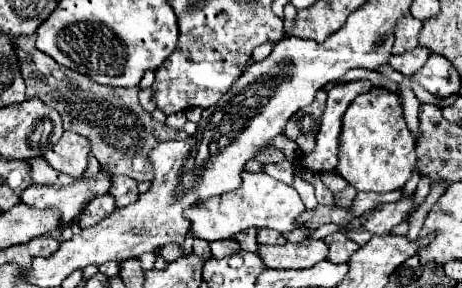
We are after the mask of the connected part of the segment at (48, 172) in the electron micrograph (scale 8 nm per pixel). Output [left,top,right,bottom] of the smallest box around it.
[29,157,77,187]

